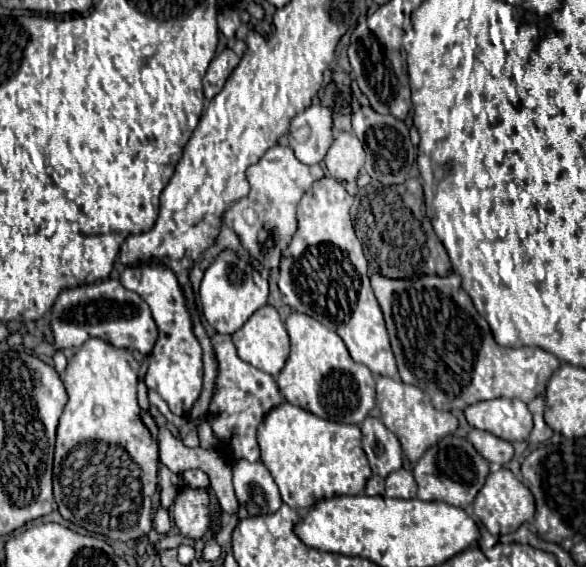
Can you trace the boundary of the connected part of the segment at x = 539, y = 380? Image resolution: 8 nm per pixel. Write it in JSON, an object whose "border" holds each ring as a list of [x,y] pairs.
{"border":[[[457,272],[447,276],[419,276],[417,280],[393,280],[383,274],[371,274],[371,288],[383,310],[387,332],[391,338],[391,348],[397,360],[399,376],[405,384],[415,384],[421,388],[437,410],[467,408],[469,404],[481,400],[493,400],[497,396],[519,398],[531,402],[535,396],[543,394],[549,376],[559,368],[559,360],[541,348],[503,348],[493,340],[487,320],[473,308],[469,296],[461,288],[461,278]]]}

